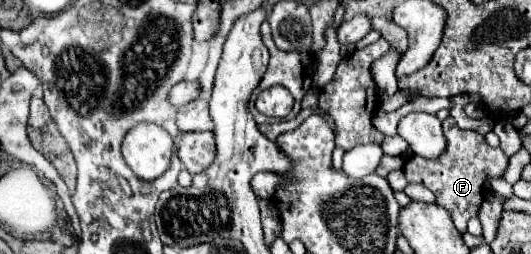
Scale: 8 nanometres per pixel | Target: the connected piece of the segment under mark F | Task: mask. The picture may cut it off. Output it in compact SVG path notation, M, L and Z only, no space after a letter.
M447 118L443 122L443 134L447 140L447 148L439 158L429 160L421 156L411 156L405 162L403 172L405 172L407 182L427 186L437 196L437 204L443 206L451 214L455 228L459 232L465 232L467 220L477 216L479 206L483 202L485 180L491 176L501 176L509 164L509 158L503 154L501 148L491 148L479 132L459 130L453 118Z

